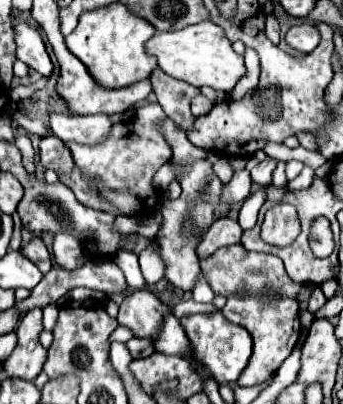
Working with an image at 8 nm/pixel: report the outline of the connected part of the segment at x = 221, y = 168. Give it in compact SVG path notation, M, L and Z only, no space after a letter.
M224 158L214 164L214 172L216 172L216 176L222 180L222 184L228 184L228 182L230 182L230 176L234 176L232 166L230 166L228 160L224 160Z

